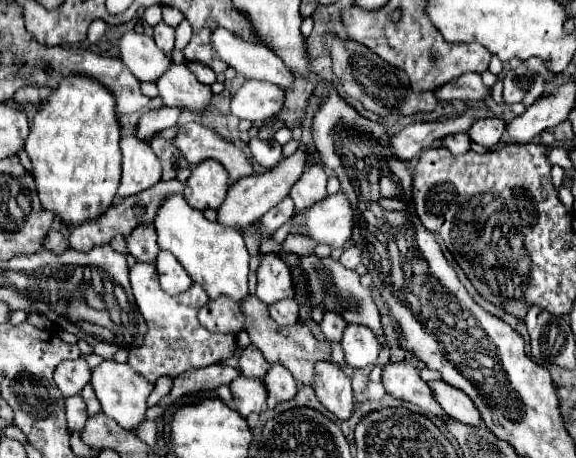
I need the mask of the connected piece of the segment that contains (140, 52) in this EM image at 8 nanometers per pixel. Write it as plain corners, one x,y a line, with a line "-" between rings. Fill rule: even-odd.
130,30
118,38
116,46
118,46
118,58
138,80
156,82
156,78
172,62
172,56
162,54
162,50
158,50
152,36
148,34
138,34

